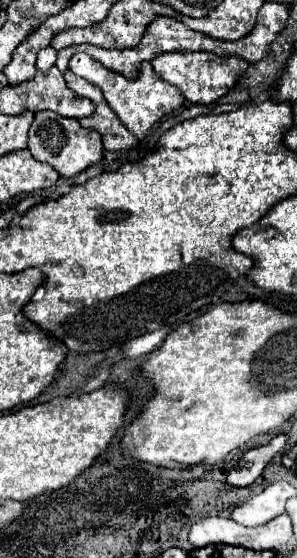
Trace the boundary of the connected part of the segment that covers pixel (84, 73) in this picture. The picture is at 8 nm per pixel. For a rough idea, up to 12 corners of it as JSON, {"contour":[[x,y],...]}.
{"contour":[[76,52],[70,70],[96,84],[120,122],[144,140],[184,104],[144,62],[124,76]]}

